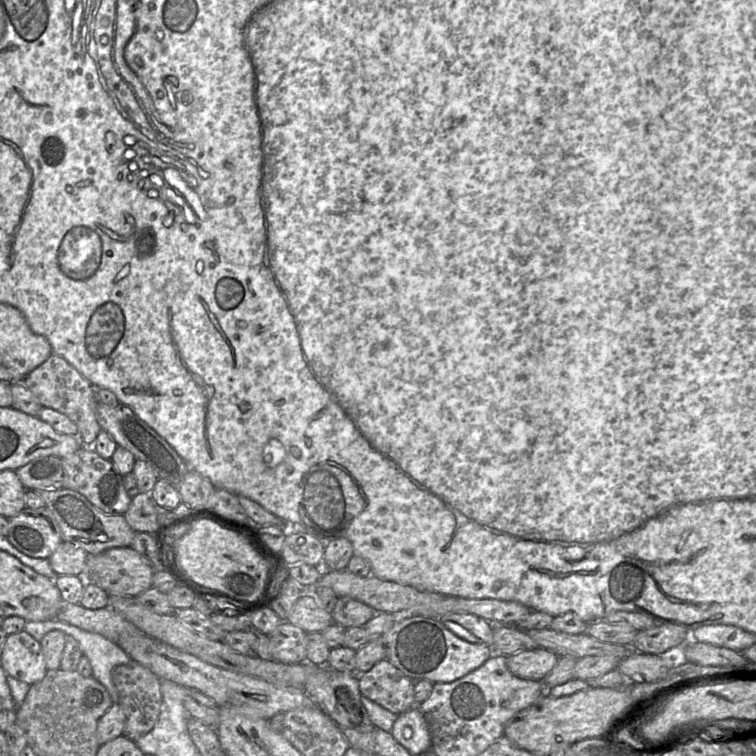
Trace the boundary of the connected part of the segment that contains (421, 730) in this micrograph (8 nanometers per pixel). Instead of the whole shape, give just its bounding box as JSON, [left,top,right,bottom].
[391,706,431,755]

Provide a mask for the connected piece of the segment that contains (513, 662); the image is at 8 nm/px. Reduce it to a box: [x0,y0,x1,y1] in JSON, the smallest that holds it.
[507,647,559,681]

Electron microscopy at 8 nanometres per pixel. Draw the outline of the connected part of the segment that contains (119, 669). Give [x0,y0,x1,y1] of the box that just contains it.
[111,660,162,741]

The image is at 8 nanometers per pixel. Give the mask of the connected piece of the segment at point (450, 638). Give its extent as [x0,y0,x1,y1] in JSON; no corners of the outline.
[386,614,491,682]

